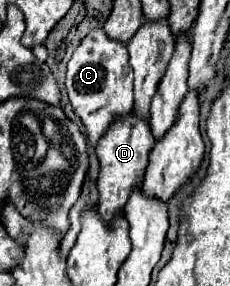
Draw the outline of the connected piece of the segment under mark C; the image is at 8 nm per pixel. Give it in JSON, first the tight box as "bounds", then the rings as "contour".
{"bounds":[66,29,134,145],"contour":[[[104,29],[90,31],[68,61],[66,89],[74,111],[80,115],[88,133],[90,145],[96,145],[104,129],[116,115],[124,115],[134,105],[132,67],[128,63],[128,49],[122,41],[112,41]]]}

